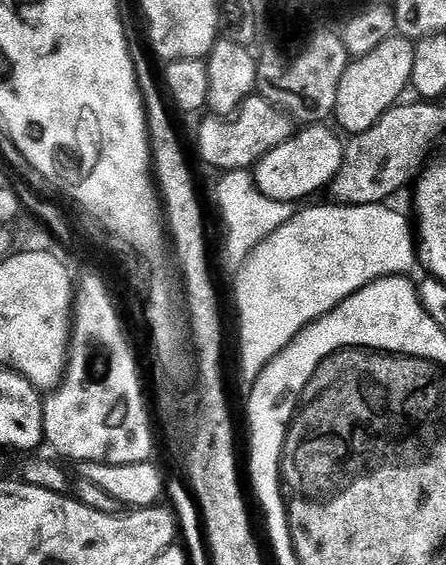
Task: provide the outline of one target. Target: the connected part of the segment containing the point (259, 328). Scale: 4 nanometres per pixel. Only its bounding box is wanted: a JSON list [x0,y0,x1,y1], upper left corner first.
[235,205,418,384]

